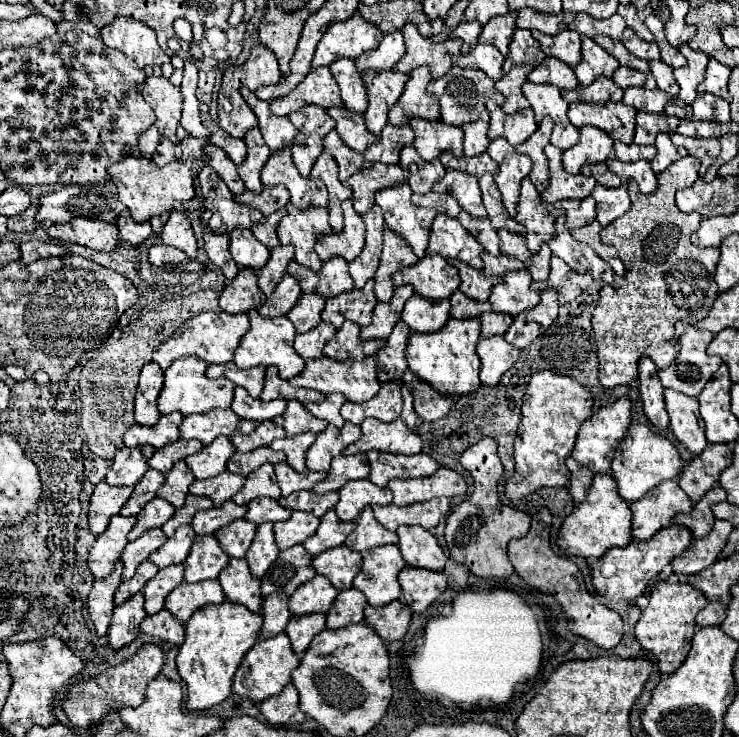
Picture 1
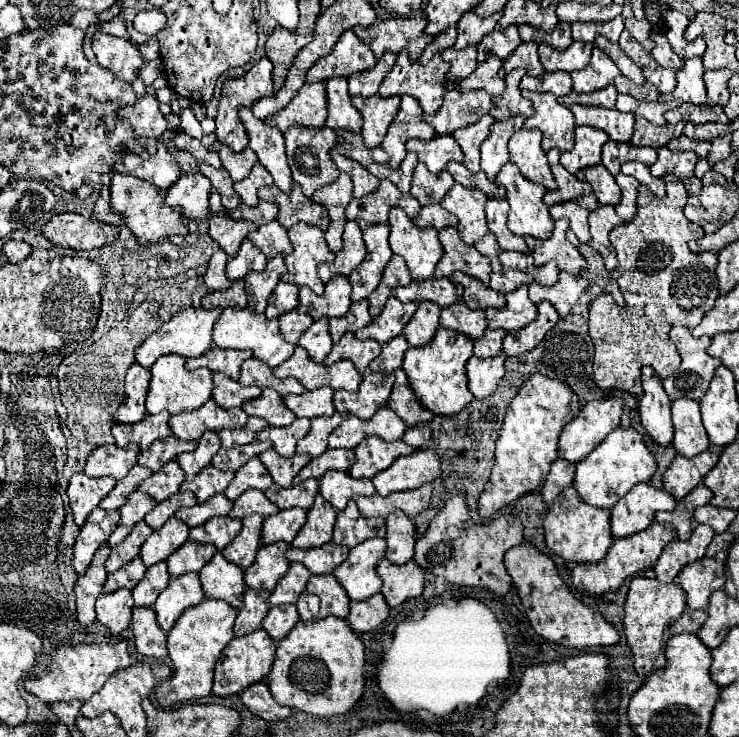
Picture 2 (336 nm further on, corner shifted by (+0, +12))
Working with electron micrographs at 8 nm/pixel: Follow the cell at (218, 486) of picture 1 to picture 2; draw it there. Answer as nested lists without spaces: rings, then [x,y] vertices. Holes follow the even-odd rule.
[[[205,466],[191,482],[183,482],[181,490],[191,490],[197,498],[197,504],[203,504],[213,494],[225,492],[231,480],[233,472],[221,472],[215,466]]]

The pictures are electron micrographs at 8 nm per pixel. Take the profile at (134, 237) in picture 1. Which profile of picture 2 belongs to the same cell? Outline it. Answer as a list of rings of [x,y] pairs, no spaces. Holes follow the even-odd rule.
[[[103,186],[101,188],[101,192],[99,192],[99,198],[97,198],[97,202],[95,202],[95,208],[93,208],[93,214],[97,216],[97,220],[99,222],[105,222],[105,224],[111,224],[111,226],[119,226],[121,224],[121,220],[119,220],[119,216],[115,216],[113,212],[111,212],[111,196],[109,196],[109,188],[107,186]]]

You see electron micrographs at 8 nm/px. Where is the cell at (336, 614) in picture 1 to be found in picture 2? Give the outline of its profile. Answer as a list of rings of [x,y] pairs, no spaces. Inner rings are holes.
[[[323,574],[323,576],[311,576],[307,582],[307,588],[301,592],[297,600],[297,612],[301,620],[311,620],[311,612],[307,610],[307,596],[315,594],[321,600],[321,610],[319,618],[325,616],[337,616],[345,618],[349,612],[349,596],[341,588],[341,584],[333,578],[333,574]]]

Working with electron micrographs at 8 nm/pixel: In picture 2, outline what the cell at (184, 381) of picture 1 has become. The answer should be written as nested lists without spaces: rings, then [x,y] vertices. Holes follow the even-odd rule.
[[[165,354],[157,358],[157,362],[151,366],[151,384],[149,384],[145,406],[149,414],[159,414],[167,410],[171,416],[175,416],[179,412],[189,412],[205,404],[211,398],[211,388],[213,388],[213,372],[209,368],[199,368],[189,372],[185,368],[183,356]]]

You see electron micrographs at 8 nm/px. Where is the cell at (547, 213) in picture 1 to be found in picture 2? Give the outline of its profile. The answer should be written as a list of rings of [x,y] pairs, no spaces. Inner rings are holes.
[[[557,220],[555,228],[553,228],[553,236],[549,240],[535,240],[535,238],[527,236],[525,242],[527,242],[529,252],[535,258],[537,266],[543,266],[543,264],[555,260],[559,270],[565,270],[573,276],[581,276],[581,272],[587,270],[587,262],[583,260],[579,250],[567,242],[567,238],[565,238],[567,228],[569,228],[567,220]]]

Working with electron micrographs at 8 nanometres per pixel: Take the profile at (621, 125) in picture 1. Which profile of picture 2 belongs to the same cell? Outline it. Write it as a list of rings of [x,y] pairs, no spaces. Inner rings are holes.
[[[571,106],[569,108],[575,116],[577,126],[593,126],[609,134],[611,140],[615,142],[629,142],[633,134],[633,122],[635,116],[623,114],[607,108],[591,108],[591,106]]]

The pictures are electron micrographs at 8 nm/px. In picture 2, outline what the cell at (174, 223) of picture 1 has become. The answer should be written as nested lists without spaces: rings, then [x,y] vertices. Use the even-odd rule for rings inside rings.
[[[201,172],[181,174],[181,178],[165,192],[165,204],[181,208],[181,214],[191,220],[209,218],[211,182]]]

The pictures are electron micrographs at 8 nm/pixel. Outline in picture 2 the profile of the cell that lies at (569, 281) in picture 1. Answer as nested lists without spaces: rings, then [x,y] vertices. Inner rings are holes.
[[[561,272],[559,282],[555,286],[539,286],[539,284],[533,282],[529,286],[529,298],[531,298],[533,304],[549,302],[559,312],[559,316],[565,318],[587,286],[589,286],[587,278],[567,276],[567,272]]]

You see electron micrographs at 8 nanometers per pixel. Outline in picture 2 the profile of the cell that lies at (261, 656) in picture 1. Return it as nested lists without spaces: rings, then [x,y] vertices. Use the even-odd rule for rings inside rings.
[[[255,630],[247,636],[241,638],[233,638],[221,658],[215,664],[215,678],[213,678],[213,688],[211,694],[215,696],[231,696],[231,694],[239,694],[243,692],[247,686],[265,680],[265,676],[271,670],[273,664],[273,656],[275,656],[275,642],[267,636],[267,632],[263,630]]]

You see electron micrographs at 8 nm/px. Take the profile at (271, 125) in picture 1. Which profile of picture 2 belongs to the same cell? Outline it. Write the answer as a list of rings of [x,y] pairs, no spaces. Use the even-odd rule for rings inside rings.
[[[241,108],[239,118],[249,136],[249,148],[257,154],[259,162],[273,176],[275,186],[281,192],[289,194],[293,190],[293,180],[291,180],[291,170],[287,166],[283,134],[277,128],[271,128],[265,122],[255,120],[255,116],[249,108]]]

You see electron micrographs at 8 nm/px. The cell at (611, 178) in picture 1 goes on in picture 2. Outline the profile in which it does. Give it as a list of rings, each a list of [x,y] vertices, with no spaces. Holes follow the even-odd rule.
[[[597,164],[597,166],[585,168],[583,174],[585,174],[585,180],[593,186],[593,194],[599,200],[601,206],[607,206],[607,204],[615,206],[615,204],[619,204],[621,190],[619,190],[615,178],[607,172],[607,168]]]

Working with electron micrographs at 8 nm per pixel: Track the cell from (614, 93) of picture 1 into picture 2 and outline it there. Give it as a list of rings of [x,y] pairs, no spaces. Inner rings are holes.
[[[613,86],[603,88],[603,92],[591,92],[591,94],[577,94],[571,92],[567,96],[559,98],[559,104],[571,106],[571,104],[585,104],[585,106],[601,106],[601,108],[615,108],[617,92]]]

